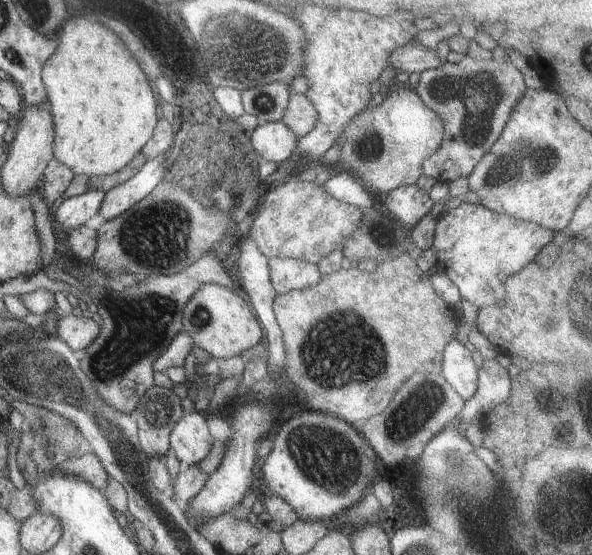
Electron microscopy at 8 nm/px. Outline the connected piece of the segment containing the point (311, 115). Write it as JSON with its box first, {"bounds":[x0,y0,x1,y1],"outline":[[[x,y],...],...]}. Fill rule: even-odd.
{"bounds":[281,92,317,138],"outline":[[[292,92],[281,121],[299,138],[313,130],[317,117],[315,106],[308,97],[303,93]]]}

